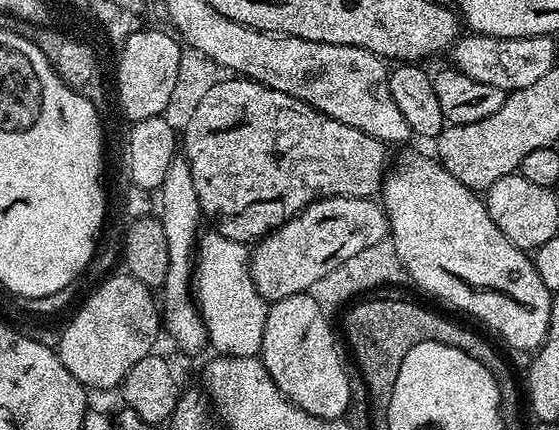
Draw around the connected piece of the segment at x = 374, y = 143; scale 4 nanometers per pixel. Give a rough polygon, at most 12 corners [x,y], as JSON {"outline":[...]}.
{"outline":[[221,79],[181,149],[202,216],[255,243],[374,198],[384,142]]}

